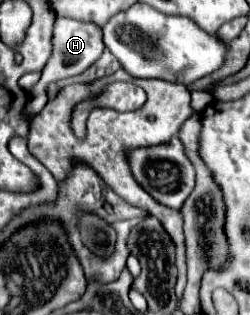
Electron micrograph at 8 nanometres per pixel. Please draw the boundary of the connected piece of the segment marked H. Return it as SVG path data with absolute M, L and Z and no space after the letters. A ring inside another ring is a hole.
M56 17L54 19L52 45L54 45L54 49L52 49L52 55L50 55L48 63L42 69L42 77L34 85L34 89L30 91L30 99L26 103L26 113L28 115L38 114L44 109L44 105L48 101L46 87L50 83L60 81L60 79L68 79L68 77L76 77L76 75L84 73L88 67L92 67L100 59L100 55L104 51L100 27L94 25L94 23L82 23L82 21L76 21L76 19L70 19L70 17Z

